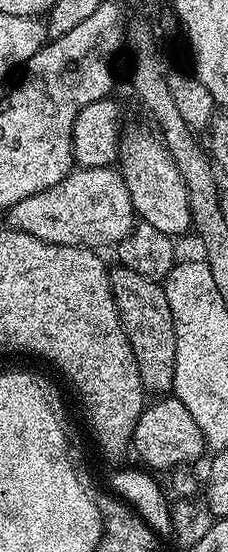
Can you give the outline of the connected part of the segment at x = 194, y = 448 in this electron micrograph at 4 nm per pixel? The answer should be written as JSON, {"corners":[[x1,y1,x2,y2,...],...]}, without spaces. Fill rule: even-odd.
{"corners":[[164,395,153,403,145,404,142,415,134,427,131,448,145,461,147,468,152,471,164,469,171,471,177,467,196,463,206,452,204,435,194,421,190,411,179,402,176,396]]}

